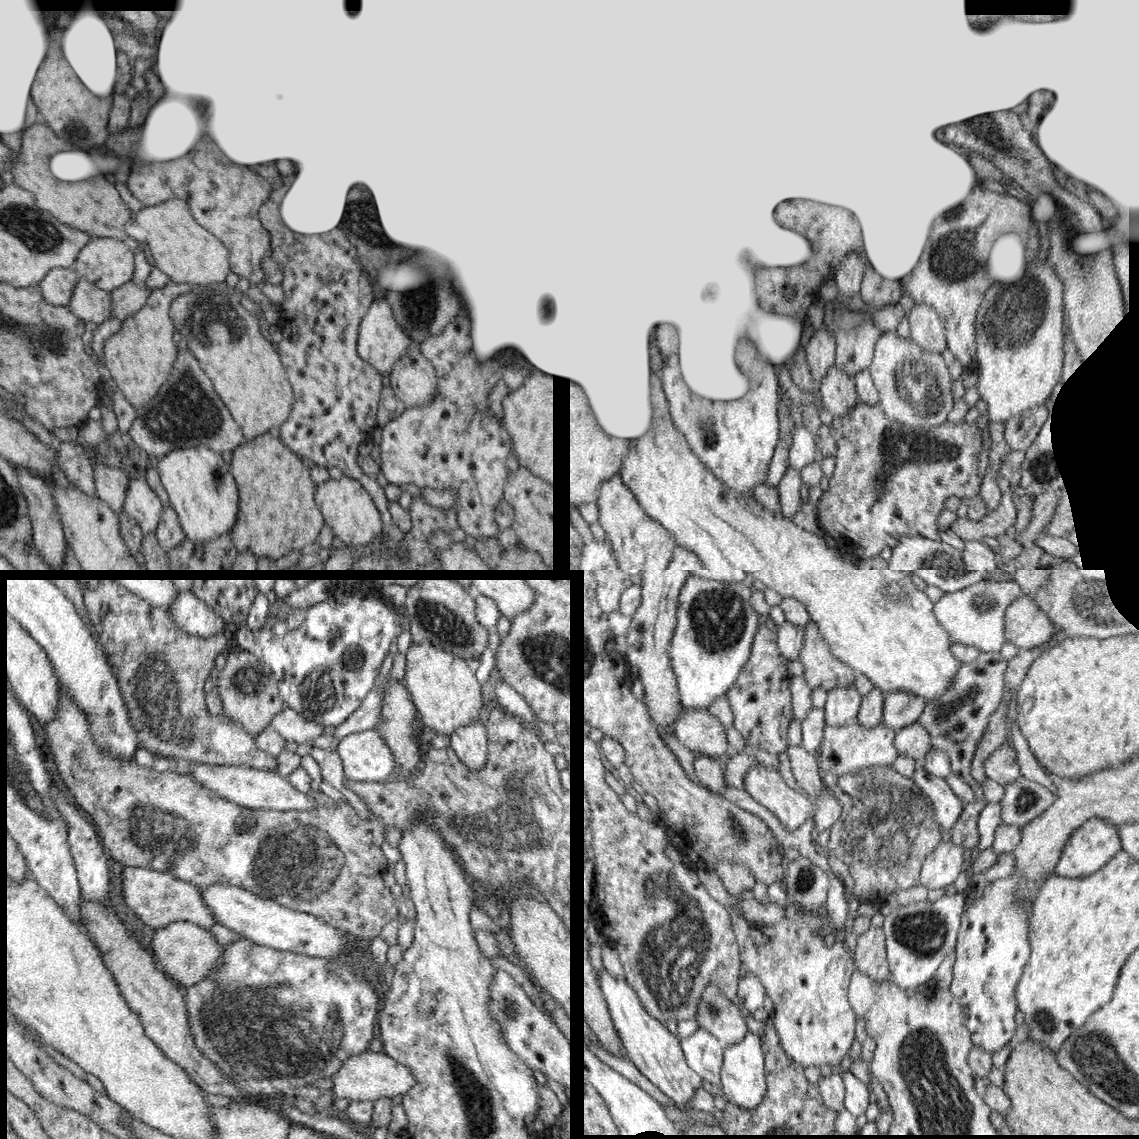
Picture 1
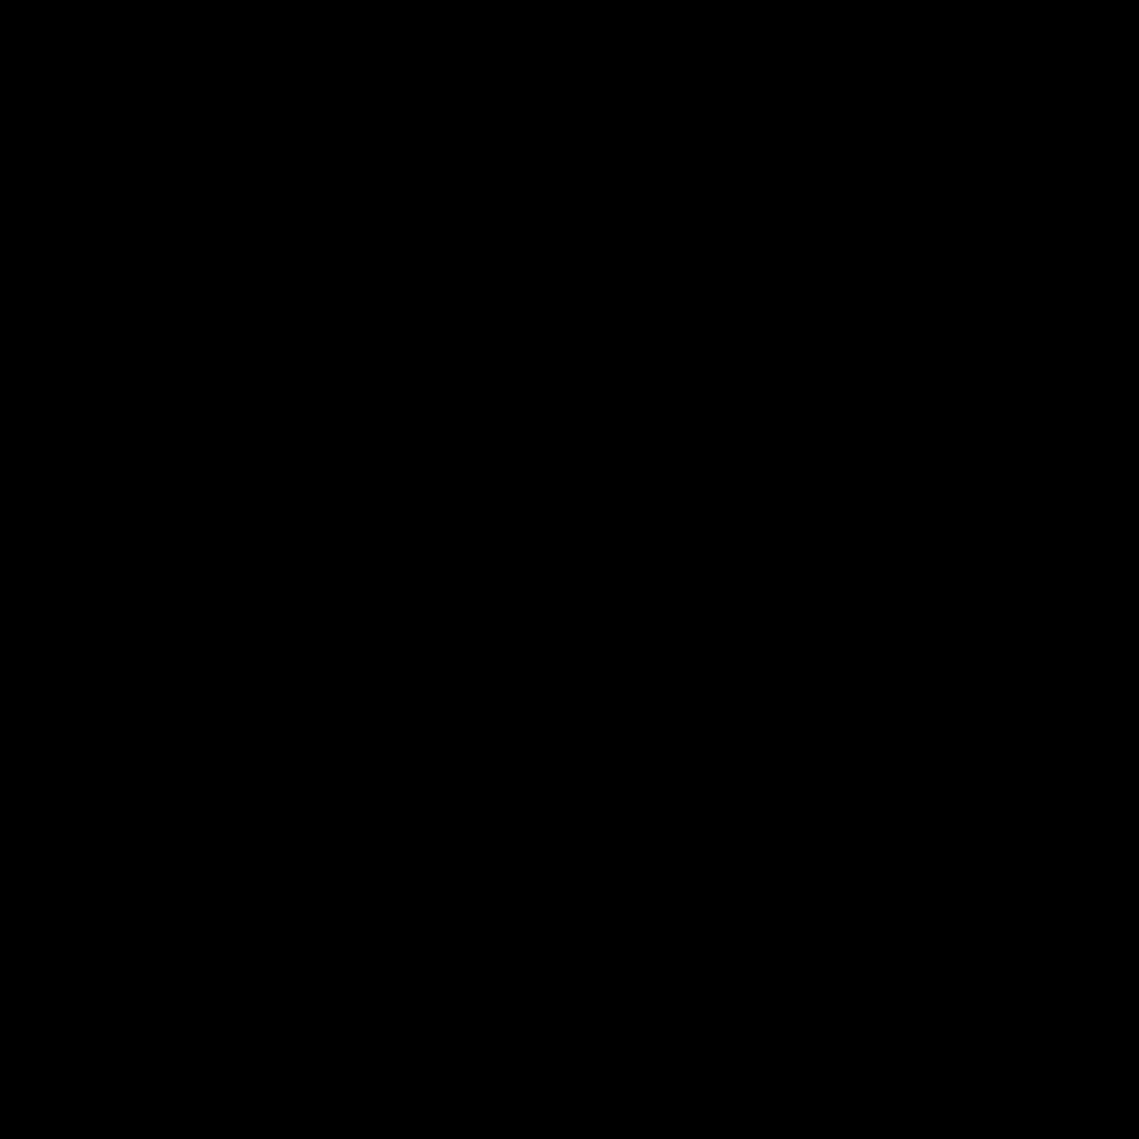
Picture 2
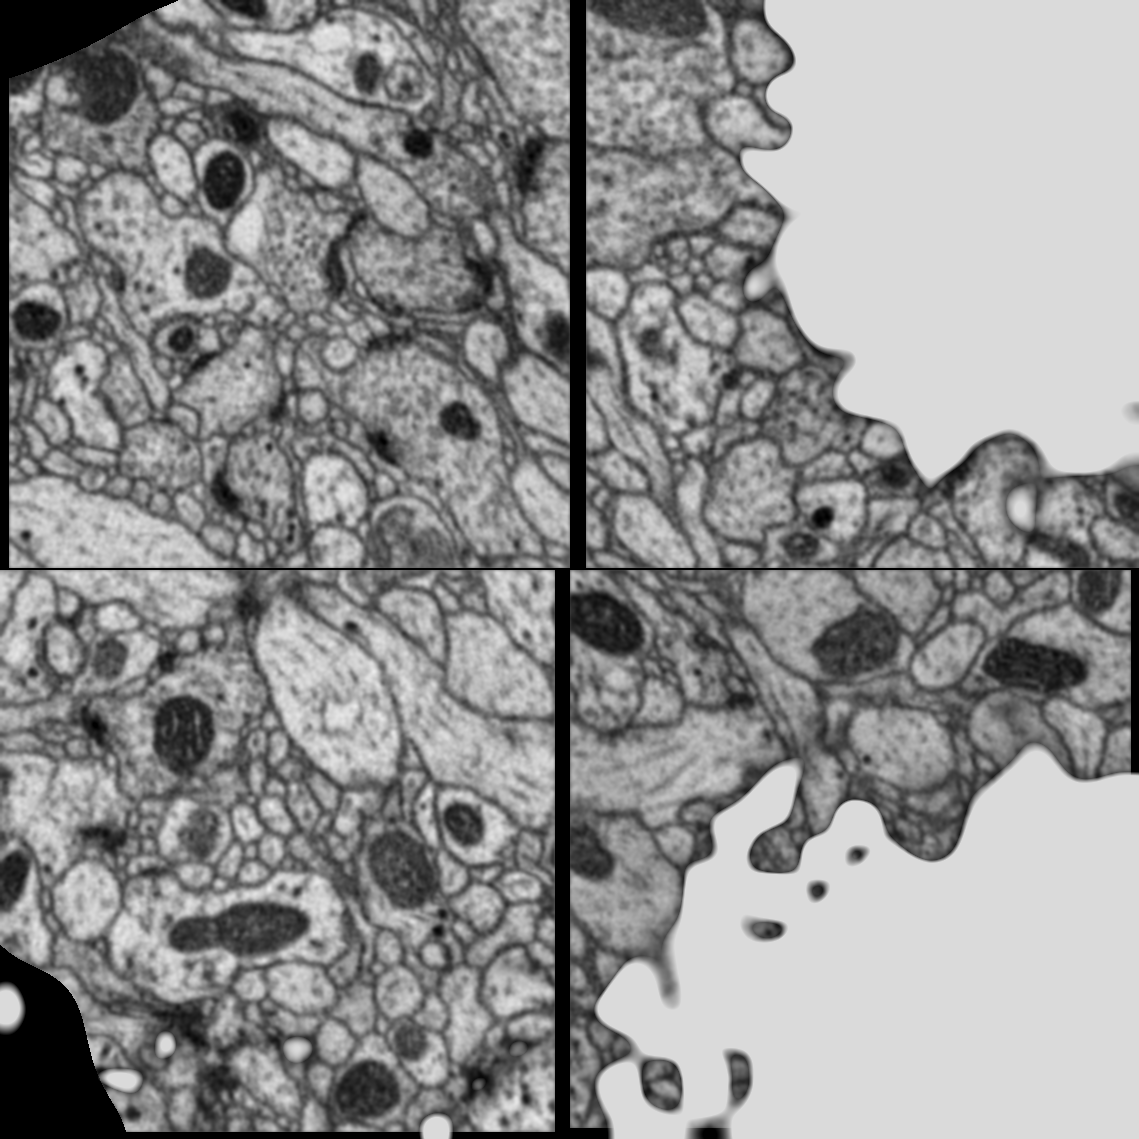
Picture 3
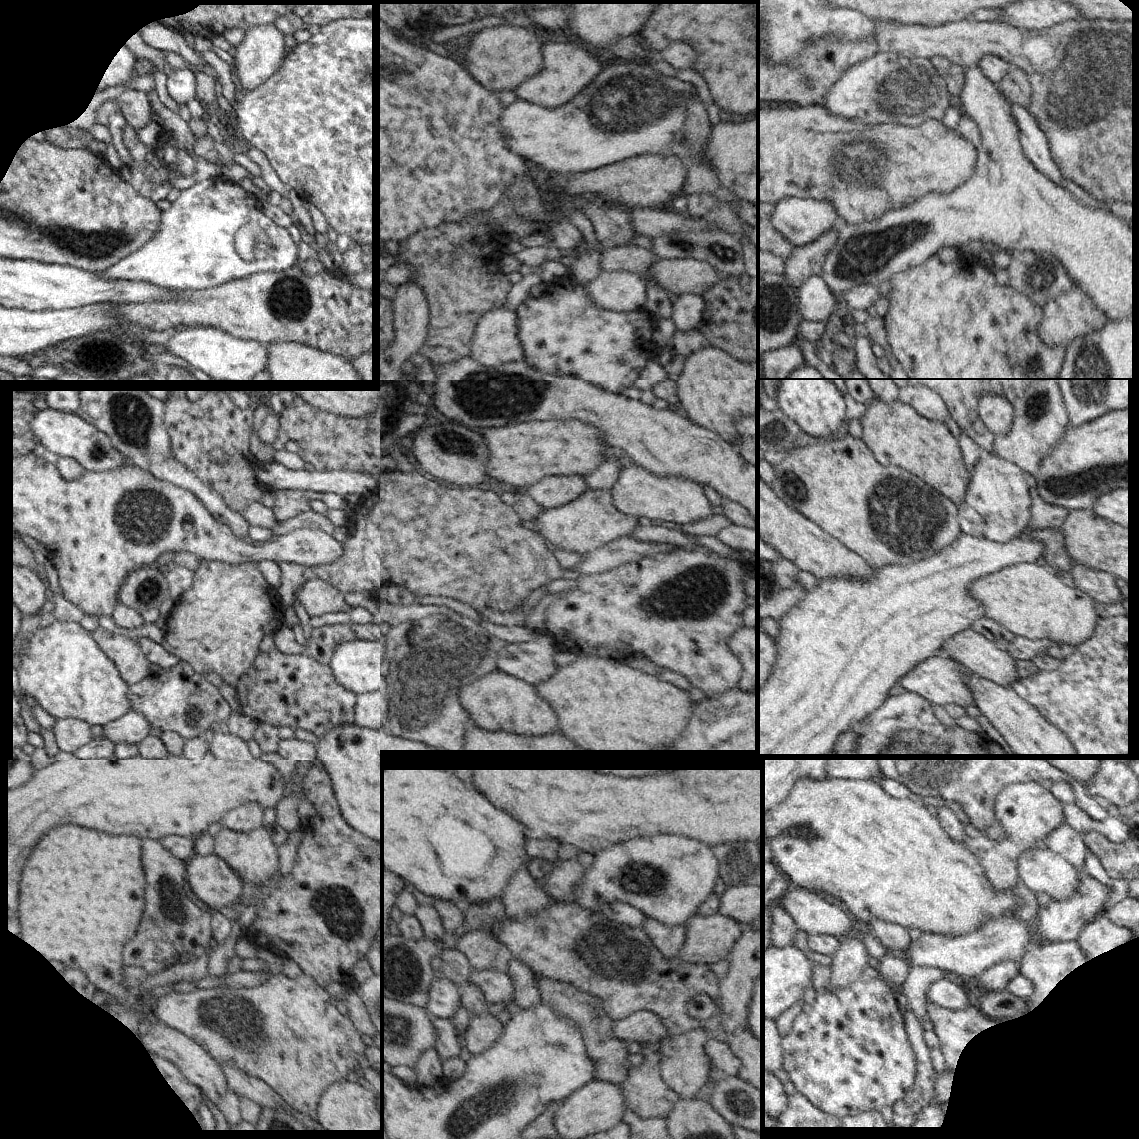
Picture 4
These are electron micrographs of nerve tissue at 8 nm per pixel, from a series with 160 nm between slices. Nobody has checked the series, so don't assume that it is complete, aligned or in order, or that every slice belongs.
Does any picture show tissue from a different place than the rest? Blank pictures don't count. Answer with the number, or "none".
none

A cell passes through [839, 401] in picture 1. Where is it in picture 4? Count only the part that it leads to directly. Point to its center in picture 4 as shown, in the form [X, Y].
[498, 986]

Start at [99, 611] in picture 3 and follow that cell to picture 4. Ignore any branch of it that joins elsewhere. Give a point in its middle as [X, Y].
[246, 817]

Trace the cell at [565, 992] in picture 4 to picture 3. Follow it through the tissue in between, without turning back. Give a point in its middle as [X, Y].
[345, 970]

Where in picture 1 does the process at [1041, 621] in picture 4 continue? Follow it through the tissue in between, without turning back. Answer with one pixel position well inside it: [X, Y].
[189, 255]

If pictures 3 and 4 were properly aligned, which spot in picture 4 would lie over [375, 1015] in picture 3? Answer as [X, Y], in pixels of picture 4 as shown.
[682, 1088]

